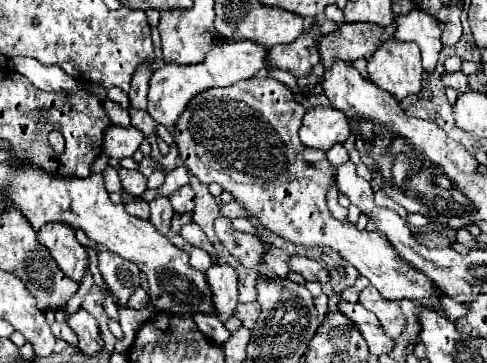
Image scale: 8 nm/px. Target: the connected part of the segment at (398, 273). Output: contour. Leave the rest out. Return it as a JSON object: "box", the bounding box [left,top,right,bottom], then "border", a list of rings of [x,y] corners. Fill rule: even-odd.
{"box":[176,77,440,311],"border":[[[254,77],[250,81],[234,83],[224,89],[210,89],[202,95],[196,95],[182,117],[176,123],[176,147],[180,153],[180,159],[184,161],[186,169],[196,175],[202,183],[220,183],[228,193],[234,195],[238,203],[242,203],[250,217],[260,221],[266,229],[276,233],[278,237],[284,237],[286,241],[292,241],[296,245],[328,245],[336,253],[340,253],[346,261],[350,261],[360,275],[364,275],[378,293],[388,301],[418,301],[418,305],[440,311],[438,289],[434,283],[414,265],[410,265],[406,259],[382,239],[378,231],[358,231],[354,225],[346,225],[342,221],[336,221],[330,215],[330,209],[326,207],[326,191],[332,185],[334,167],[326,159],[326,151],[310,151],[308,147],[302,147],[298,139],[298,129],[302,123],[306,109],[294,101],[294,93],[280,81],[272,77]]]}

